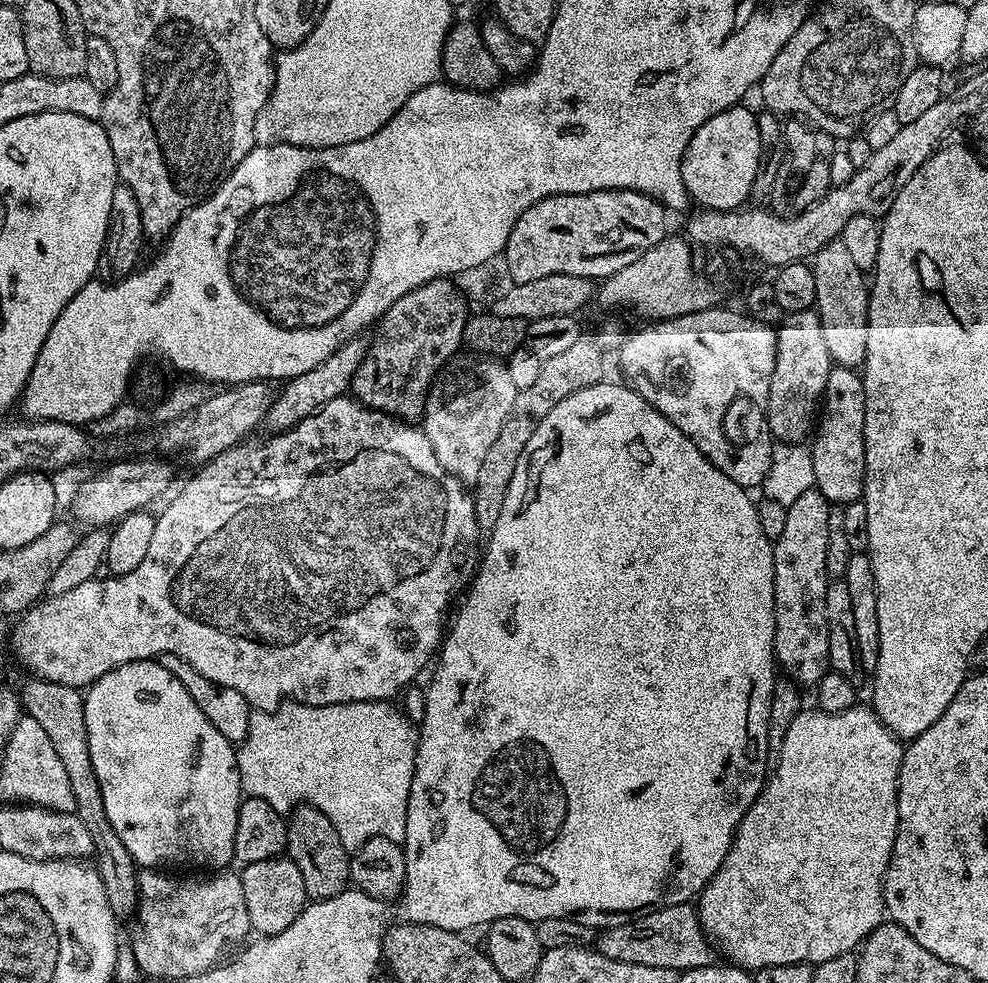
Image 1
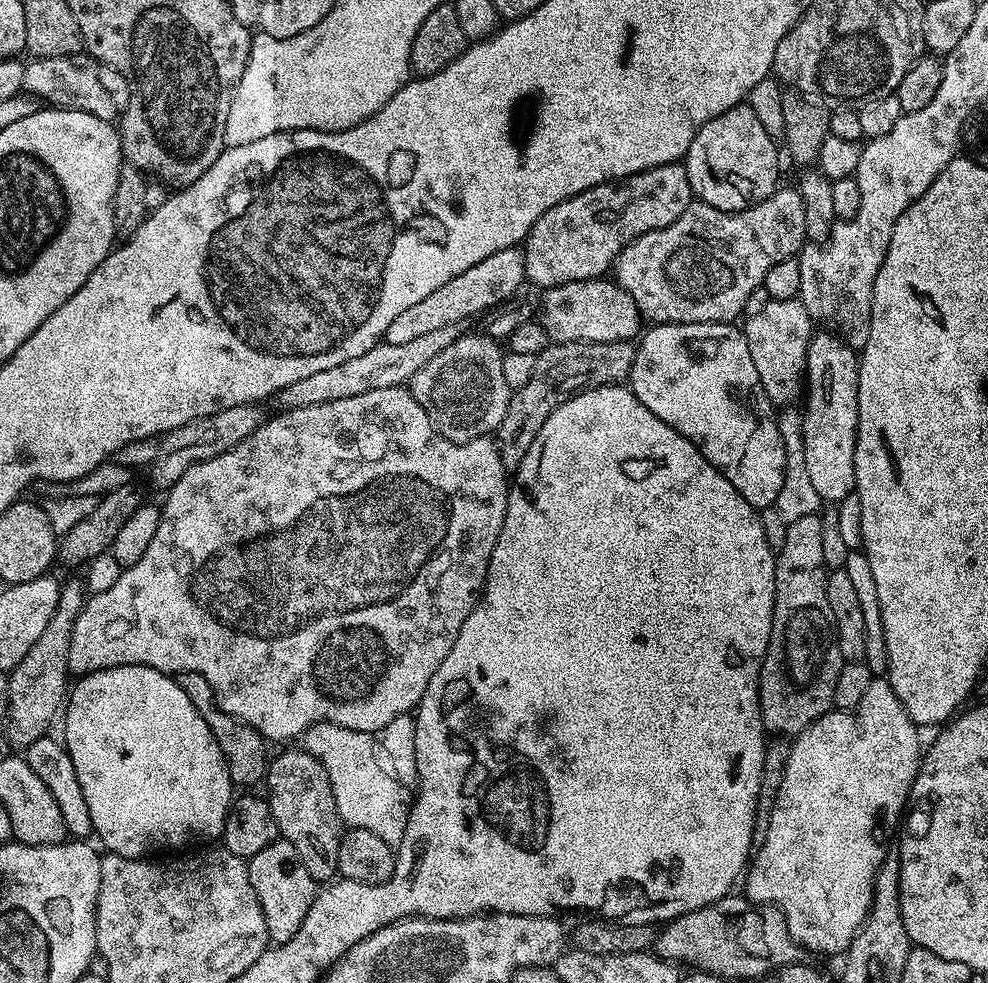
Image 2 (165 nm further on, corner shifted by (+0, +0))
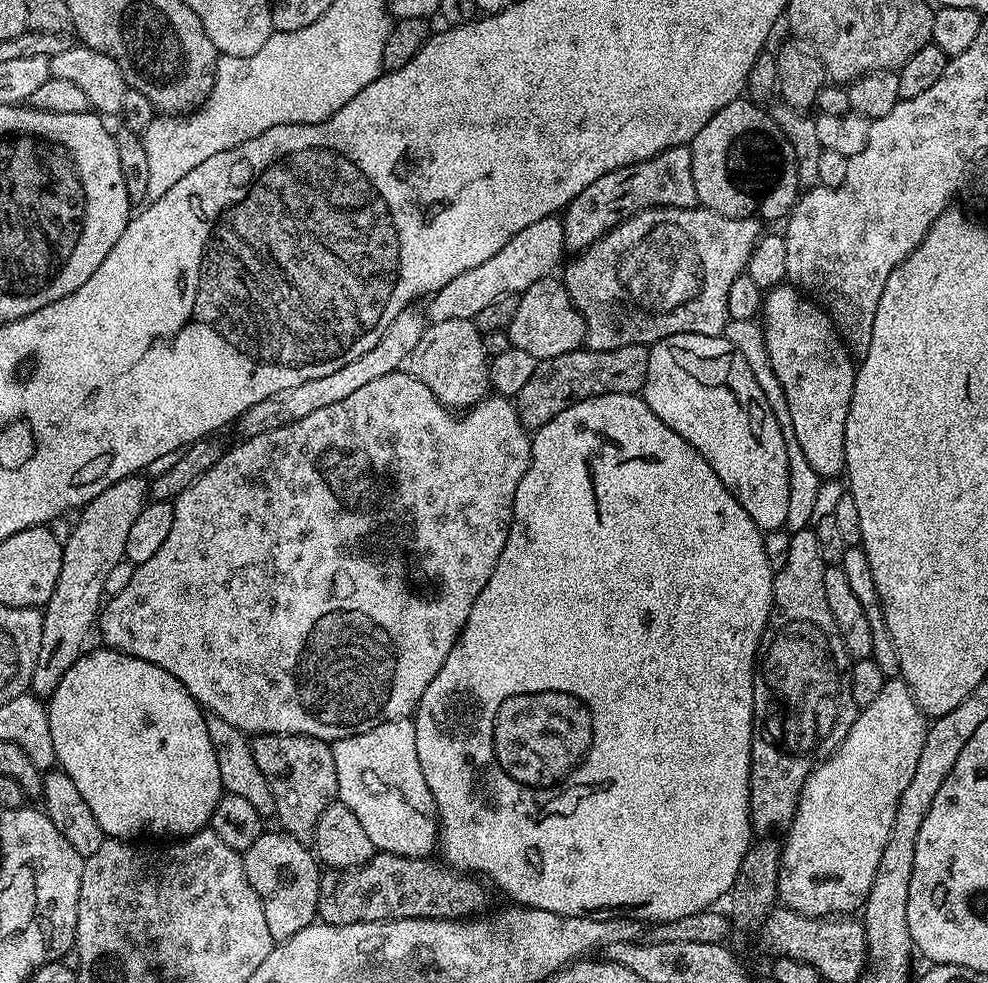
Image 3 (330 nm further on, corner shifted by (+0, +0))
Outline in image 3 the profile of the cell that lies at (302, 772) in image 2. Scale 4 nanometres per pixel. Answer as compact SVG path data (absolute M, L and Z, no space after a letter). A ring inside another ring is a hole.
M259 733L252 740L252 753L274 794L279 827L294 839L307 841L316 831L318 818L338 796L338 770L334 770L331 745L313 736Z

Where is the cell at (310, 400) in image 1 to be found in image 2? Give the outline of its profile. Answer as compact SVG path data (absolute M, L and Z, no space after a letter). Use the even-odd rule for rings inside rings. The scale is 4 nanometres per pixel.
M519 247L490 254L490 258L482 258L478 266L470 266L470 270L462 270L462 274L450 278L450 282L438 286L434 294L426 294L422 302L414 302L414 306L402 310L402 314L398 314L394 322L390 322L383 343L414 342L414 338L432 333L433 330L439 330L442 326L450 326L452 322L471 321L472 316L479 317L481 314L487 314L513 299L519 293L516 291L519 290L520 283L523 285L525 280L524 254Z

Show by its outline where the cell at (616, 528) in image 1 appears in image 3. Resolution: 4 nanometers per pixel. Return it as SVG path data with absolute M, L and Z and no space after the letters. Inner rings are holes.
M602 394L594 398L586 398L558 414L546 426L535 429L532 436L532 461L518 482L518 490L514 494L512 507L512 525L508 531L508 541L498 558L498 566L494 566L494 574L490 574L490 582L482 586L482 594L474 602L470 610L470 618L466 618L466 626L454 642L450 654L446 654L446 662L442 662L442 670L434 674L430 686L426 686L426 694L422 694L420 705L414 713L416 725L416 745L418 746L418 766L422 766L422 778L426 778L426 786L430 786L430 794L436 803L438 817L438 844L444 848L443 859L451 867L465 874L489 876L506 895L509 901L526 908L550 910L554 914L567 916L591 916L607 914L610 916L629 916L641 922L663 922L686 918L686 914L698 914L709 911L715 900L729 895L734 886L734 878L738 878L738 866L742 866L742 858L746 858L749 848L754 843L752 831L752 815L750 814L750 762L752 761L752 720L754 719L754 686L752 677L758 667L760 640L764 636L764 627L768 624L768 615L772 612L772 582L774 573L766 558L764 532L738 506L734 494L726 490L722 478L714 474L710 462L686 442L650 406L640 394Z

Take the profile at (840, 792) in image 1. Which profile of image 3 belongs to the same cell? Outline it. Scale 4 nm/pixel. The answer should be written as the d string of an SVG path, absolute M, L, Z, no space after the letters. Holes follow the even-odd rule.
M900 678L885 679L878 698L870 702L870 706L859 709L854 726L846 734L846 738L836 747L835 752L827 760L822 760L820 765L809 774L796 807L796 813L791 824L786 829L780 850L780 873L778 874L778 900L781 905L794 910L803 916L817 918L836 918L841 914L852 914L855 910L863 909L866 898L870 894L870 886L874 882L874 874L878 874L878 862L882 858L882 850L886 850L886 838L890 838L890 830L894 826L894 814L898 810L898 798L902 798L902 790L910 786L910 778L914 778L914 770L918 767L918 757L922 754L922 742L928 733L926 717L916 704L908 685Z

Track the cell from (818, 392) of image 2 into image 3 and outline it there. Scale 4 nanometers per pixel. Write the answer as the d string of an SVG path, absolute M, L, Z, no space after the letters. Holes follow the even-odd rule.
M791 283L779 284L776 288L767 289L762 305L762 323L764 325L764 345L770 354L770 366L774 366L774 374L778 374L778 382L782 382L782 390L786 390L786 403L790 405L790 422L794 422L794 438L798 438L798 446L802 446L802 454L806 454L806 462L814 466L814 470L821 478L836 478L845 471L844 459L846 458L846 414L850 414L850 398L854 394L854 382L856 381L857 365L854 357L848 352L836 331L836 325L832 323L832 317L816 303L815 300L804 295L799 288Z

